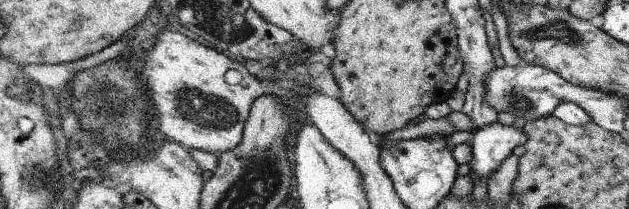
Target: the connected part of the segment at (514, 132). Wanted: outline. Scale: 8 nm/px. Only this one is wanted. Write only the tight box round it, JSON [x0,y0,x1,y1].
[469,121,527,182]

